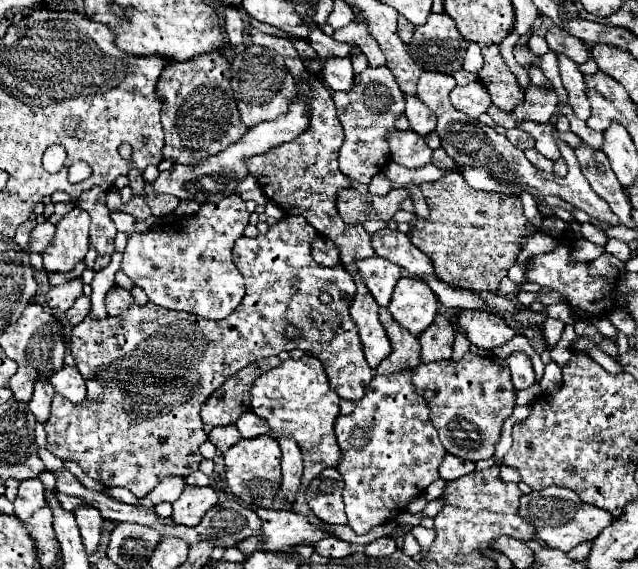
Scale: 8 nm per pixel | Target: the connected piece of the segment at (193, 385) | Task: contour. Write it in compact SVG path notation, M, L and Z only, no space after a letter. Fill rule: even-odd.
M285 216L281 218L275 226L269 228L267 234L259 234L257 238L239 238L235 242L235 248L233 248L233 262L235 266L239 268L241 276L245 276L245 282L247 282L247 292L245 292L245 298L243 302L239 304L237 310L231 312L231 316L227 316L225 320L205 320L205 318L197 318L195 314L189 314L189 312L177 312L177 310L167 310L167 308L161 308L161 306L155 306L153 302L147 302L145 306L139 306L137 302L133 302L127 310L123 310L123 314L119 316L107 316L103 320L97 320L97 318L85 318L83 322L79 322L73 332L71 332L71 340L69 340L69 348L71 348L71 354L77 362L77 370L83 374L85 382L87 382L87 398L81 402L81 404L71 404L67 400L53 400L51 404L51 418L47 420L47 426L45 426L45 432L47 432L47 450L55 456L59 456L63 462L75 462L89 478L101 482L103 486L123 486L127 490L131 490L135 496L143 498L147 496L163 478L167 476L189 476L193 474L197 468L199 468L199 462L203 460L201 452L199 452L199 446L207 440L207 434L203 430L203 420L199 416L199 408L201 404L211 396L211 392L215 392L229 376L237 374L241 368L245 368L247 364L251 362L257 362L261 358L267 358L271 354L279 354L283 350L301 349L305 352L311 352L315 358L321 360L321 364L325 366L325 372L329 376L329 382L333 386L333 390L341 396L341 398L347 398L347 400L353 400L353 402L359 402L365 392L367 392L367 384L373 380L375 376L375 370L367 364L365 360L365 354L361 350L361 342L359 342L359 336L357 336L357 326L349 314L349 306L353 302L353 296L355 296L355 282L353 282L353 276L341 266L319 266L313 256L311 256L311 244L313 240L319 236L319 232L303 218L303 216ZM319 294L331 294L331 302L329 304L323 304L319 300ZM287 324L295 324L301 328L301 338L293 340L293 344L289 344L289 340L283 336L283 330Z

